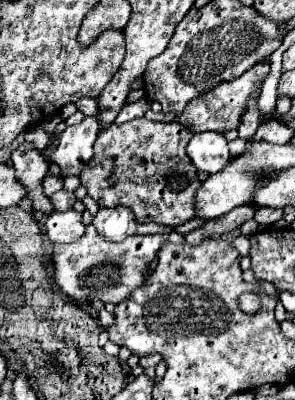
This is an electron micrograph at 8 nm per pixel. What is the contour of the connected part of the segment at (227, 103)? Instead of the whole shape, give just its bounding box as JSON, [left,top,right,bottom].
[176,61,270,131]

